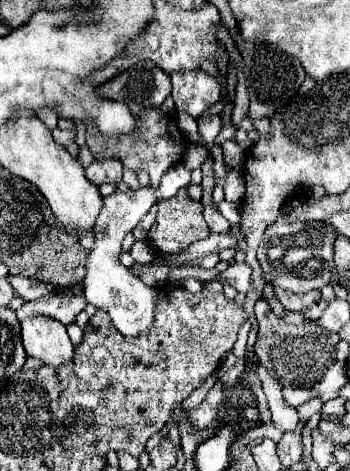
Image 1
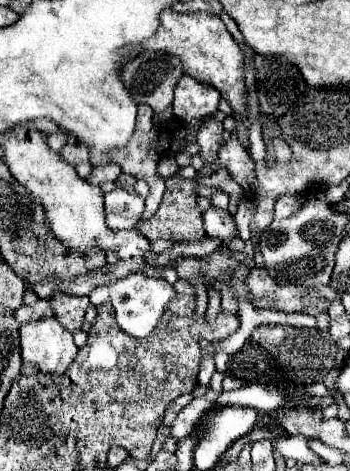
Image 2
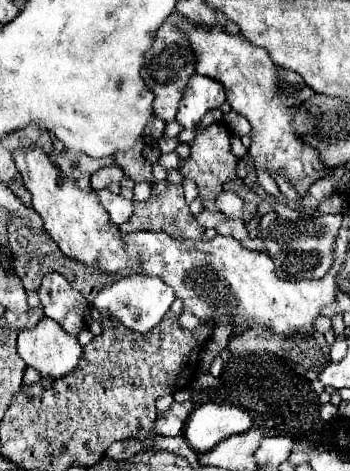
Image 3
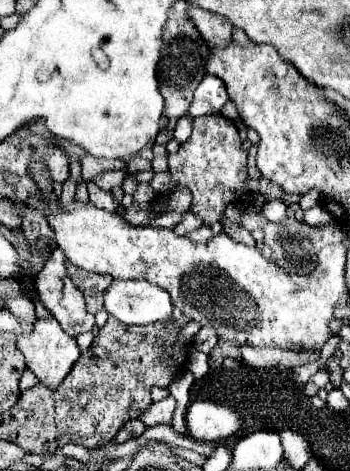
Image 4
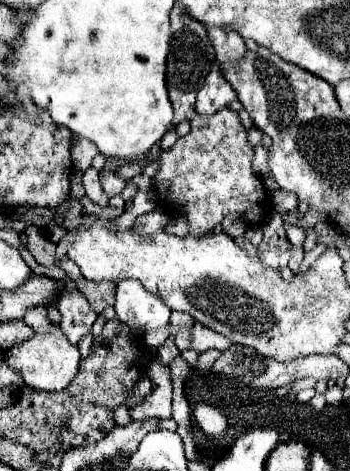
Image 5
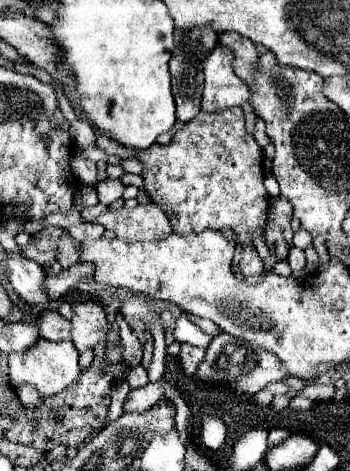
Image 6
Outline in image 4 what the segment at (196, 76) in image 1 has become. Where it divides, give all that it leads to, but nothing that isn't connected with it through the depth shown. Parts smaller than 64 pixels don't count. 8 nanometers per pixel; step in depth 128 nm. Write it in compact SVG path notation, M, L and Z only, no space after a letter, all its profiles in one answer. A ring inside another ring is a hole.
M206 74L198 88L194 90L194 100L188 108L188 118L198 118L198 116L208 116L220 112L220 108L228 102L226 86L220 78Z

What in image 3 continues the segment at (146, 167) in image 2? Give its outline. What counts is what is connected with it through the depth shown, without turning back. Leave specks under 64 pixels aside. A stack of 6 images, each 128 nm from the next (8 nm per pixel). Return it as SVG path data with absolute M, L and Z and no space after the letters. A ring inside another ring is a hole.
M138 142L134 148L130 148L126 152L114 154L114 160L124 170L124 174L130 176L134 182L154 184L152 164L144 158L144 142Z

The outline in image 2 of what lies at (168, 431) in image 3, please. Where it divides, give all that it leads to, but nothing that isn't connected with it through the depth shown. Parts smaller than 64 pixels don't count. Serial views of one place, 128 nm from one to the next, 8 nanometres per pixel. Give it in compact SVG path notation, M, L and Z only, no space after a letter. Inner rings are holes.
M214 372L212 384L210 384L210 392L204 394L204 396L200 396L200 398L194 398L188 406L184 406L180 410L180 414L176 416L174 424L170 426L170 434L176 440L182 440L184 436L192 434L200 426L200 422L206 418L206 414L214 408L216 398L222 392L222 378L224 378L224 374Z

